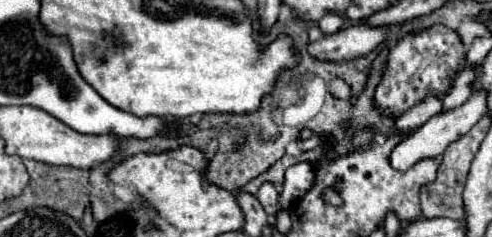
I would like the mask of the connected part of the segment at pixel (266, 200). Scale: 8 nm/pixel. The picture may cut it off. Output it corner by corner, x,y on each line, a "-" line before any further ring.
262,184
262,188
258,190
256,198
260,200
260,204
262,204
262,208
266,210
266,214
268,214
270,218
274,218
274,216
276,216
276,212
278,212
278,208
280,208
276,188
274,188
272,184

